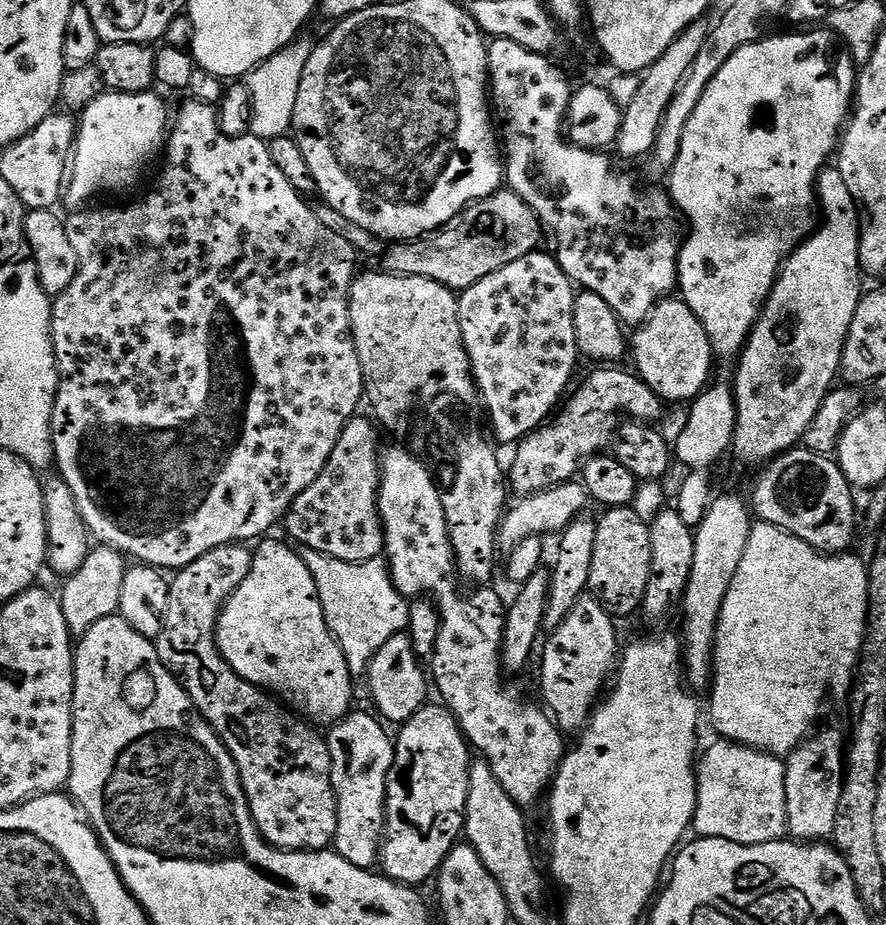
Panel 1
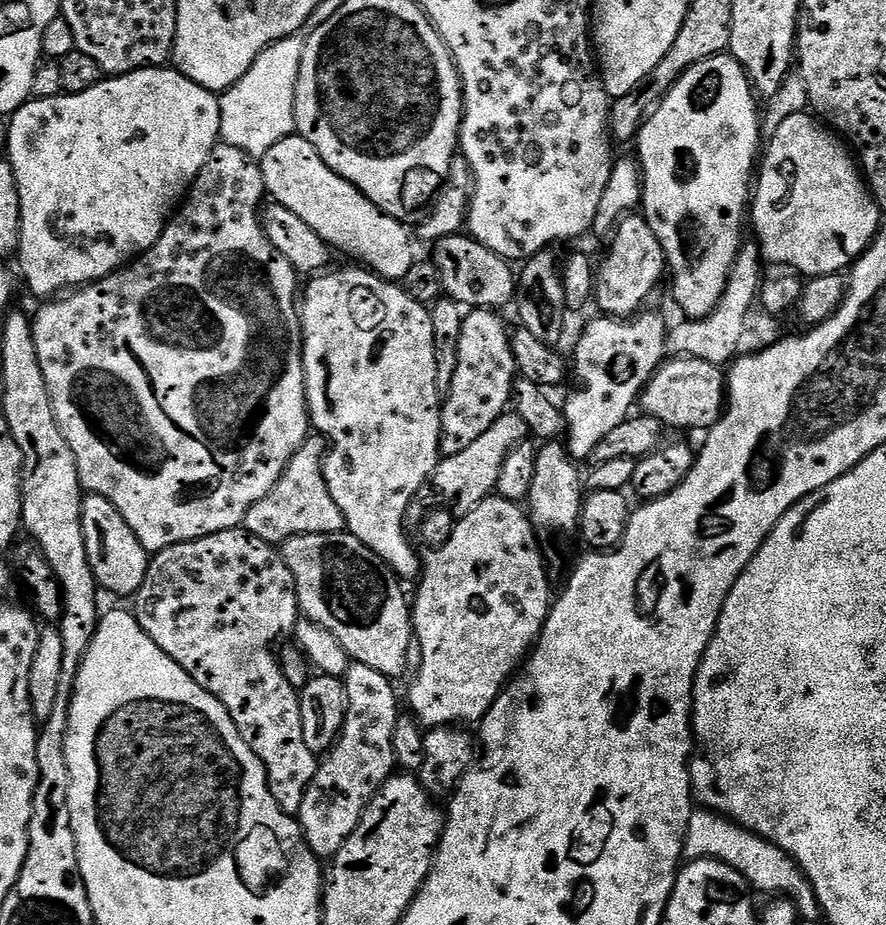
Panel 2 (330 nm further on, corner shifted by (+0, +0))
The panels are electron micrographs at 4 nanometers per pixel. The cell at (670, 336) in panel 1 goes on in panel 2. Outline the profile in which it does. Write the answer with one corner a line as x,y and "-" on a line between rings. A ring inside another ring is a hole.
633,214
624,217
619,224
616,225
611,233
612,249
608,252
608,257
604,260
604,265
599,265
598,275
594,280
594,300
600,303
601,313
607,314
612,318
631,318
645,307
644,303
648,300
648,295
656,288
656,283
666,276
666,261
664,259
664,251
658,242
658,238
654,234
654,230
650,230
648,221
643,215

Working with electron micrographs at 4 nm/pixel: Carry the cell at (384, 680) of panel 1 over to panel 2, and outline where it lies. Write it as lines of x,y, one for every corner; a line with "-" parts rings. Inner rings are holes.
352,662
348,665
348,674
343,677
348,688
348,717
340,738
332,745
331,752
319,761
316,777
309,788
300,807
298,819
304,830
304,839
311,846
312,852
321,858
335,858
342,846
354,834
368,809
368,803
380,793
380,788
394,775
398,765
396,762
396,692
393,681
378,674
378,670
370,670
370,666

